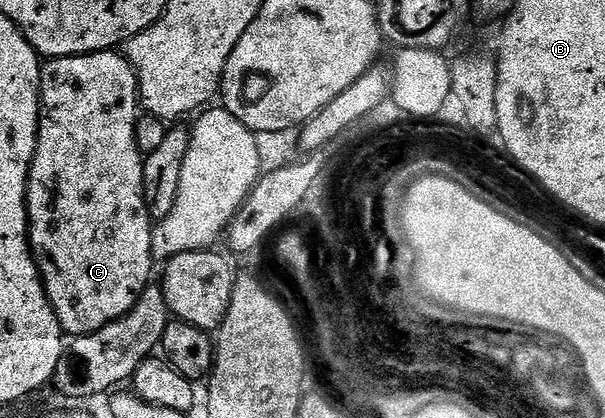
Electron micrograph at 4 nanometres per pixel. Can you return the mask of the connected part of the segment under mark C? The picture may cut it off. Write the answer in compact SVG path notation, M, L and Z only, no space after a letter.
M119 51L91 52L89 56L57 56L43 61L40 69L40 129L38 142L34 150L34 162L28 175L28 242L32 246L32 255L36 258L36 267L40 269L40 278L48 301L61 328L69 337L85 336L102 330L110 322L122 318L140 301L142 293L153 283L152 229L154 221L146 210L144 197L144 156L136 141L136 121L141 115L140 87L136 81L136 72L131 62Z

